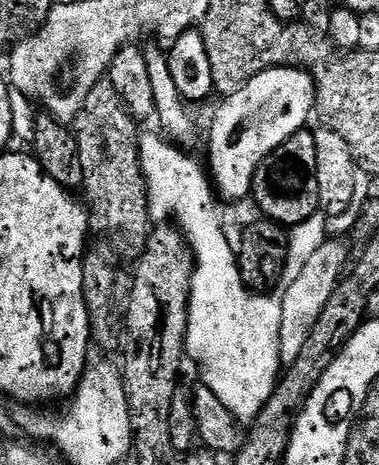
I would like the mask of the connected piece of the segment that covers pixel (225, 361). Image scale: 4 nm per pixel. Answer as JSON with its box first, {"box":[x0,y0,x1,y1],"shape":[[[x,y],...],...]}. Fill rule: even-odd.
{"box":[139,133,282,424],"shape":[[[144,133],[139,140],[139,163],[143,166],[143,176],[147,180],[147,196],[151,213],[156,219],[167,220],[172,214],[174,225],[178,226],[191,248],[193,269],[191,272],[191,294],[187,301],[187,345],[188,359],[199,362],[202,385],[213,388],[217,400],[233,412],[240,424],[250,424],[265,408],[265,400],[273,396],[275,383],[279,381],[281,363],[279,360],[279,329],[281,328],[282,297],[267,292],[249,290],[239,271],[233,242],[223,235],[223,222],[215,211],[217,194],[208,175],[186,154],[186,149],[160,136],[158,133]]]}

